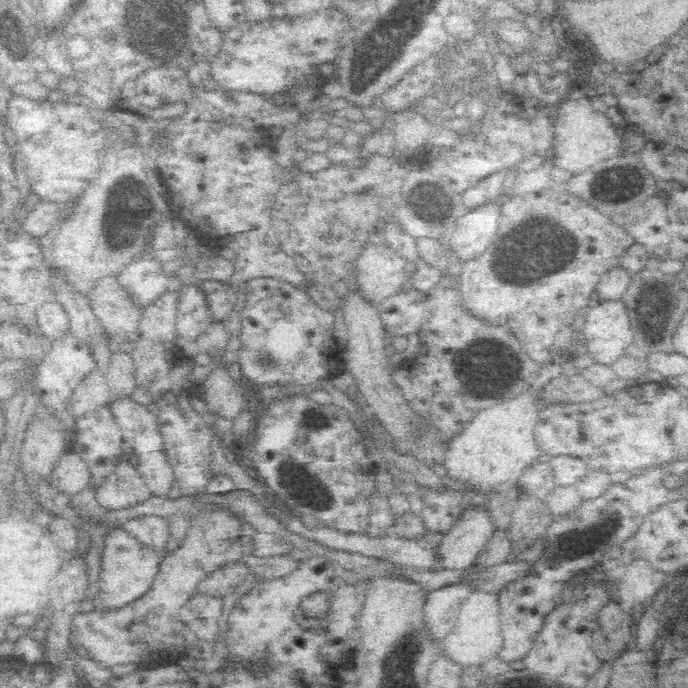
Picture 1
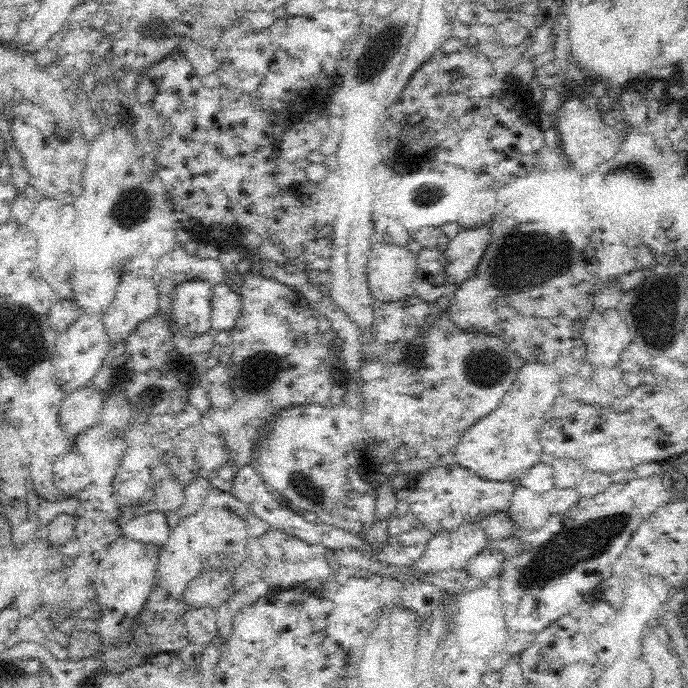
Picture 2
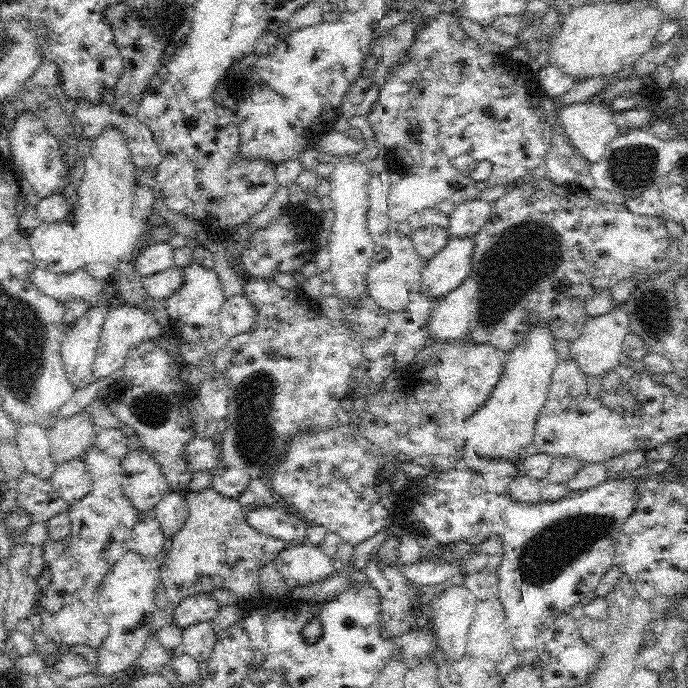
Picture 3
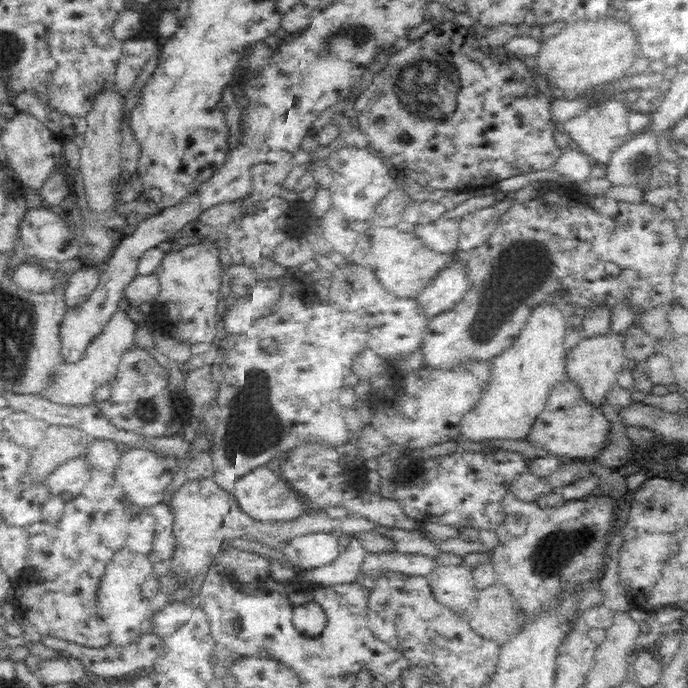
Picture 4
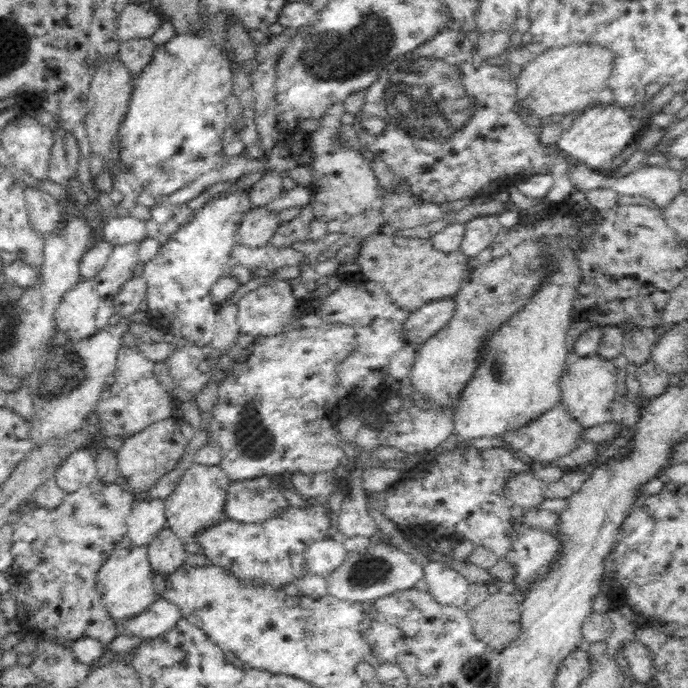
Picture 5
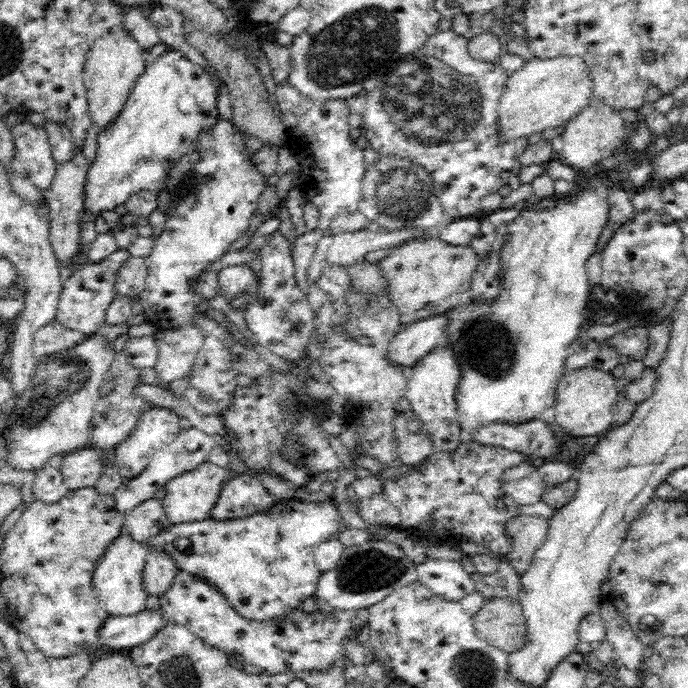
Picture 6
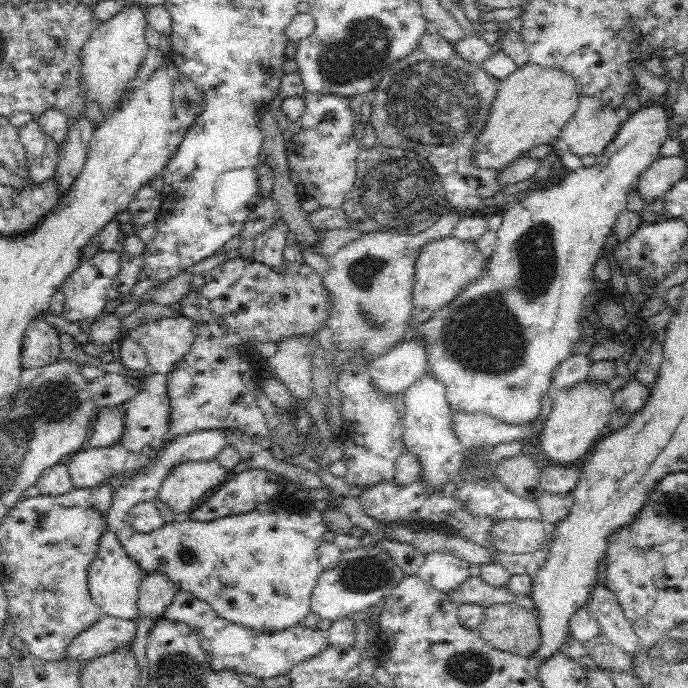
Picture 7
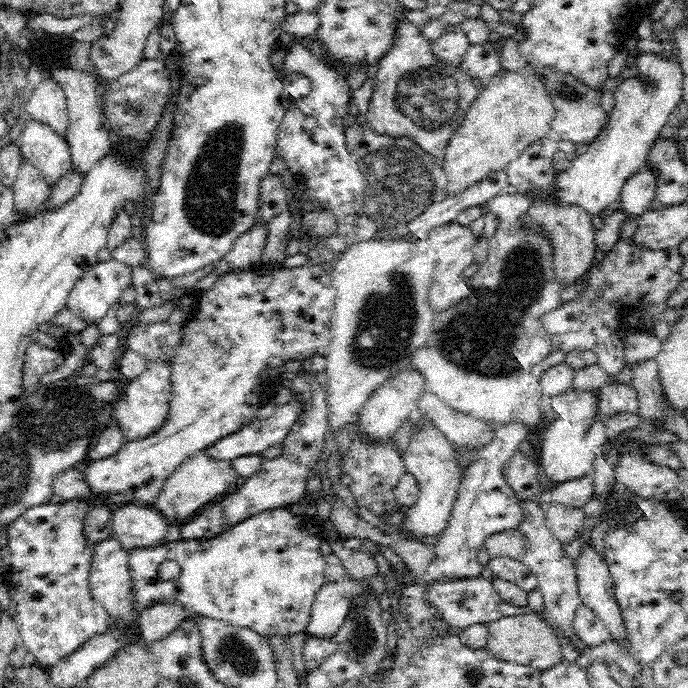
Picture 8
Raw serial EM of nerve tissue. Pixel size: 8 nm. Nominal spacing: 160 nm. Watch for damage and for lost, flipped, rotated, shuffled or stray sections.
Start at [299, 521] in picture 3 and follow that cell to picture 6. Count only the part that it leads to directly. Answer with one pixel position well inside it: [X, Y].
[243, 496]

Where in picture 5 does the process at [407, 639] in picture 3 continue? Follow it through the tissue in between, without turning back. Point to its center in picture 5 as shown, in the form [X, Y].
[319, 641]

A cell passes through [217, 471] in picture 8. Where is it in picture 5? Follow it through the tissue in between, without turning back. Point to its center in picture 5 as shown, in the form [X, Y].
[199, 502]

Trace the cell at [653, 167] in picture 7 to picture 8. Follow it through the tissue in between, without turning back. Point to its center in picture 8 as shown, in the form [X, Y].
[638, 195]

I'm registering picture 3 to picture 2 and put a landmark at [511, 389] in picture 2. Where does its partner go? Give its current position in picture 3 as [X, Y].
[509, 380]

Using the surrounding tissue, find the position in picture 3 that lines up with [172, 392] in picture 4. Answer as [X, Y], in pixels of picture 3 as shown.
[176, 394]

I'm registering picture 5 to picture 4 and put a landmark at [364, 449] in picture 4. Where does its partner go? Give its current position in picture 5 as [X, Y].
[362, 456]

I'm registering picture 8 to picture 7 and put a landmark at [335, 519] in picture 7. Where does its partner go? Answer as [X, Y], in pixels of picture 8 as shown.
[342, 527]

